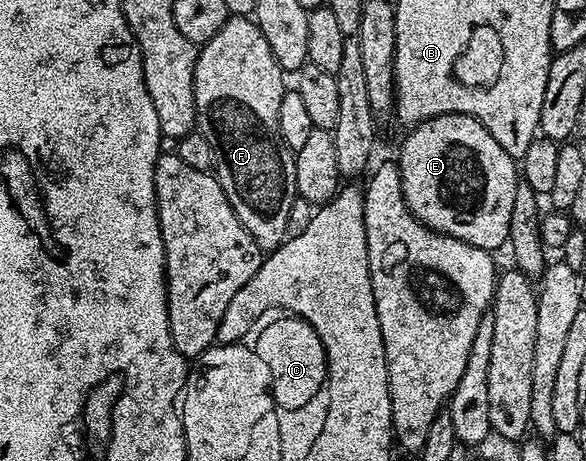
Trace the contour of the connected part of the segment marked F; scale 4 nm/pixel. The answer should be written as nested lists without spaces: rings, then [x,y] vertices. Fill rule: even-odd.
[[[247,16],[229,18],[222,30],[218,30],[218,34],[199,49],[194,66],[196,128],[202,138],[210,142],[210,150],[214,150],[214,175],[220,181],[230,206],[234,206],[234,214],[238,214],[250,238],[258,242],[260,251],[265,254],[273,252],[288,239],[290,206],[294,206],[298,198],[294,178],[296,157],[293,149],[287,148],[278,134],[278,106],[286,91],[284,79],[286,73],[278,66],[274,54],[270,54],[270,46],[266,46],[262,30],[258,30],[255,19]]]

